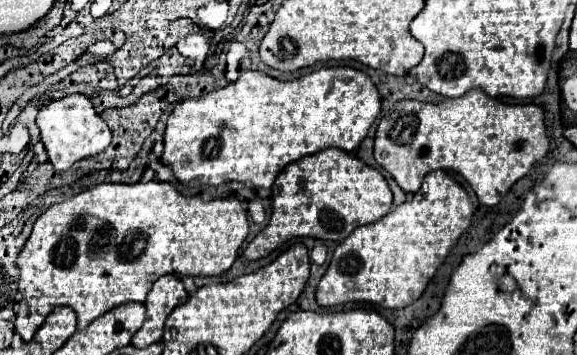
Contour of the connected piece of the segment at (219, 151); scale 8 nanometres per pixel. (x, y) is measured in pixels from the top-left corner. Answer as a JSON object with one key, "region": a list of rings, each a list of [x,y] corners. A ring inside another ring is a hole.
{"region":[[[325,67],[293,81],[279,81],[261,71],[243,71],[241,77],[227,87],[175,105],[167,119],[163,161],[171,165],[179,183],[199,179],[205,185],[241,181],[255,189],[271,187],[285,165],[305,155],[313,155],[327,147],[337,147],[347,153],[355,151],[379,111],[381,97],[375,83],[367,73],[353,67]]]}

